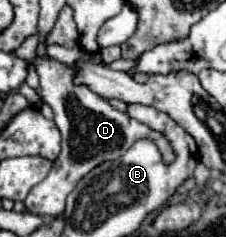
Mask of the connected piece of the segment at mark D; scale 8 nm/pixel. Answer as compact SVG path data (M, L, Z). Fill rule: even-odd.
M36 55L32 63L40 77L40 97L44 103L52 107L54 123L62 133L62 151L54 161L50 175L28 193L24 205L30 213L44 217L62 215L66 197L74 191L74 187L84 175L88 175L94 167L98 167L104 161L114 161L122 157L140 139L154 141L166 163L174 161L172 145L170 141L166 141L166 137L162 137L162 133L154 133L154 129L150 129L148 125L142 125L140 121L126 117L126 111L114 109L104 97L98 97L98 93L86 89L86 85L76 85L72 65L60 63L48 55Z

